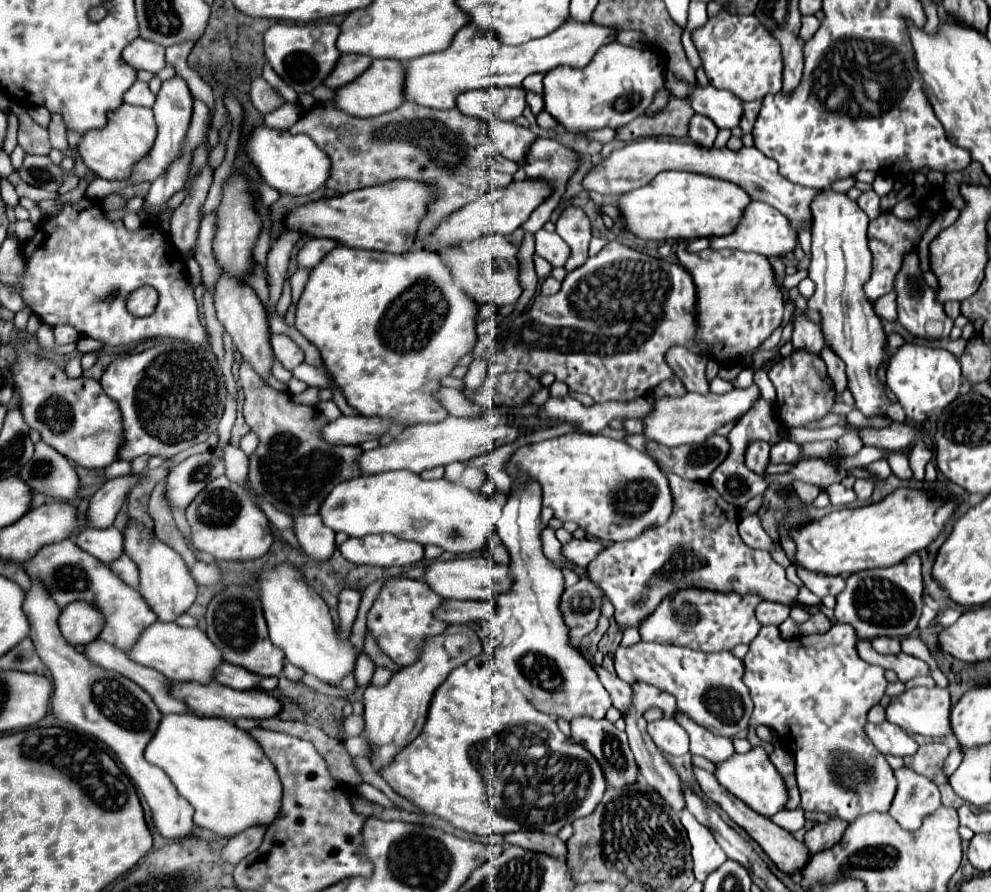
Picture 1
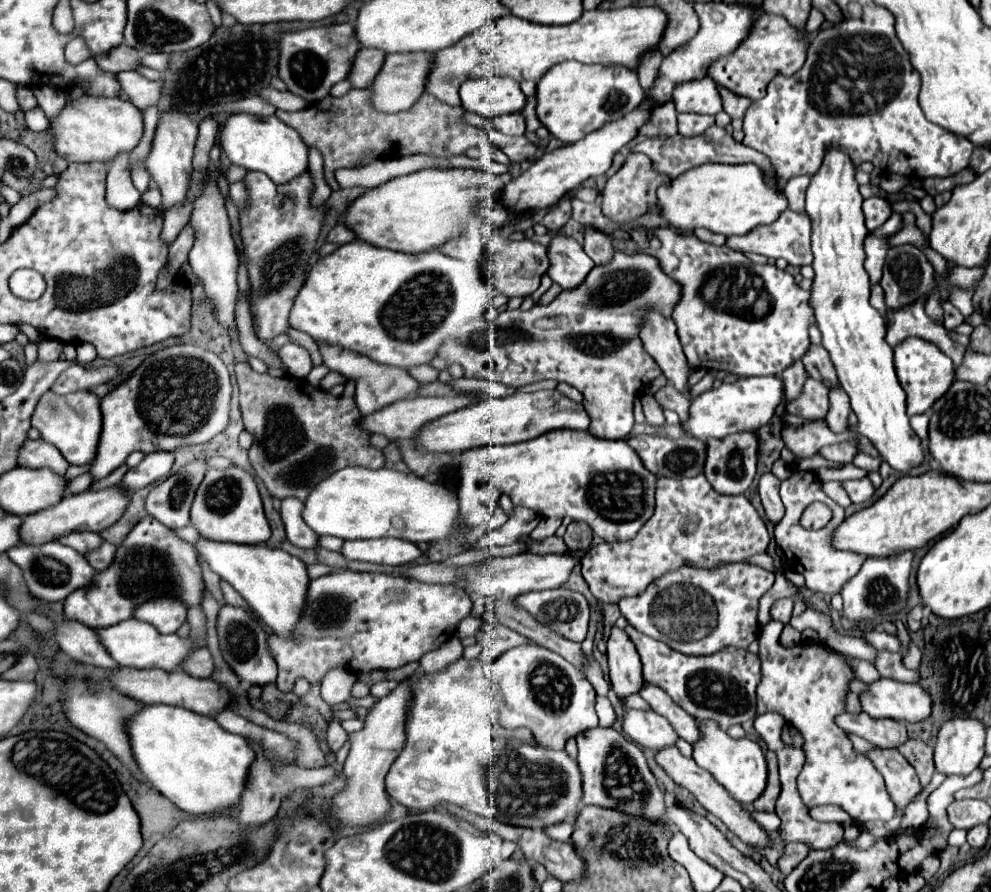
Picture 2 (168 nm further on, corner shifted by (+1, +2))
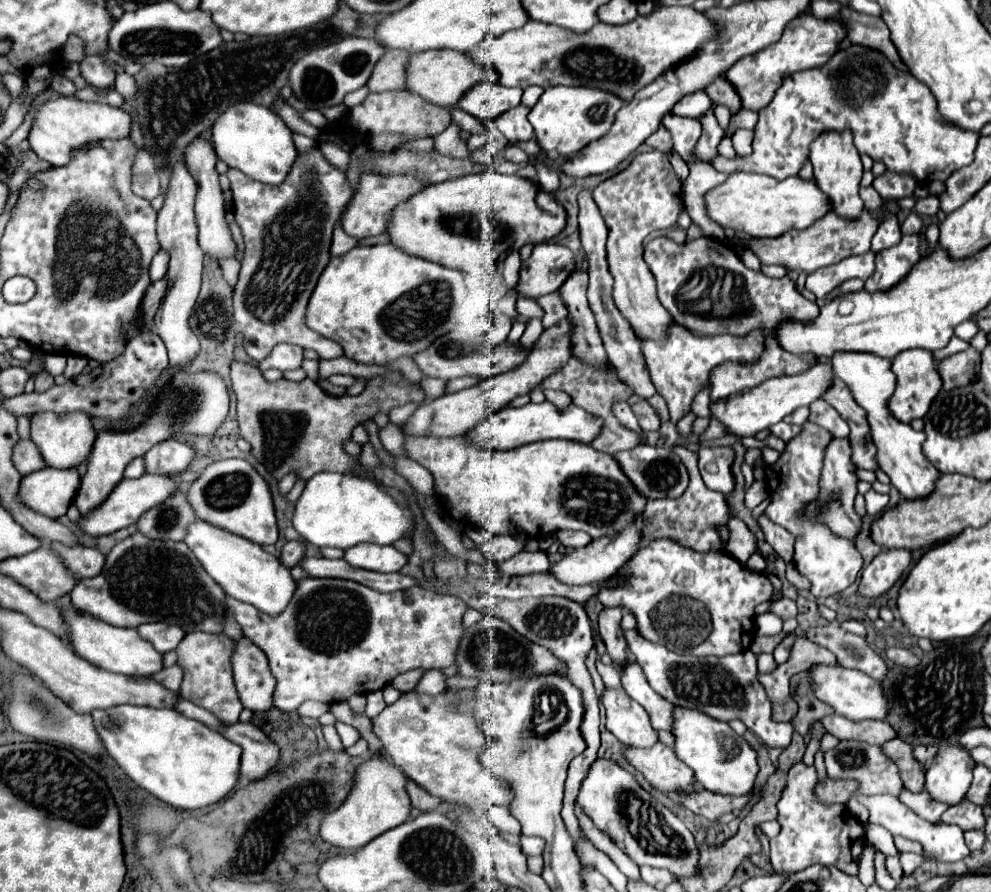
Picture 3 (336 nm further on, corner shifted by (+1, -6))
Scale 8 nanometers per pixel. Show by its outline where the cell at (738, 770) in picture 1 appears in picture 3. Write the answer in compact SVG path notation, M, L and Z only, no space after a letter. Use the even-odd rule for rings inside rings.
M676 706L674 718L674 752L686 766L694 770L696 782L702 788L730 796L744 796L754 792L758 760L756 752L748 746L748 742L742 736L738 736L726 722L718 722L698 710Z

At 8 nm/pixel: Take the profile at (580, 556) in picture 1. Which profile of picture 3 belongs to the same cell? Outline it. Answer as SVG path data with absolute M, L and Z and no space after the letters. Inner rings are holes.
M520 552L514 558L496 564L496 570L502 574L532 574L532 572L546 572L548 552Z

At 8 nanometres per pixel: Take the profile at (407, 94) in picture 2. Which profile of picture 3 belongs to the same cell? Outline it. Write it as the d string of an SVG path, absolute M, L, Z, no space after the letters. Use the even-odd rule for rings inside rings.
M428 50L412 54L406 62L406 90L412 94L418 94L424 102L436 104L436 106L456 106L456 102L462 98L462 94L472 88L476 82L482 80L498 80L498 74L490 68L474 64L466 54L454 52L454 50Z

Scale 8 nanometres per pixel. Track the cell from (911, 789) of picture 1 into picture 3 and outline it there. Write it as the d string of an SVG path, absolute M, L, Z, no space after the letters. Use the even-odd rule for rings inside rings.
M842 740L834 750L824 752L826 758L826 770L832 778L854 778L860 782L862 794L892 794L898 796L904 790L904 784L900 780L900 770L888 756L884 756L880 746L870 746L856 740Z

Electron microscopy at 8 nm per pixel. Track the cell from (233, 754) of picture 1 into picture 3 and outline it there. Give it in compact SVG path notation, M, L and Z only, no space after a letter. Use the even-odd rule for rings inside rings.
M112 706L106 710L92 712L94 728L98 736L102 738L108 754L116 760L116 764L144 790L148 790L158 800L180 808L180 810L198 810L210 804L220 802L238 780L238 768L240 768L240 756L242 748L226 740L222 734L212 732L202 722L182 716L176 710L158 710L158 708L146 708L146 706Z

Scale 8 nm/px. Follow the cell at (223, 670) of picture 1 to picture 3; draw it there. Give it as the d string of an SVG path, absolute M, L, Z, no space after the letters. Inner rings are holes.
M174 664L174 666L170 666L170 668L160 670L160 672L154 674L152 678L158 680L160 684L164 684L168 690L178 692L178 690L180 690L180 682L182 682L182 678L184 678L182 674L184 674L184 670L182 670L178 664Z

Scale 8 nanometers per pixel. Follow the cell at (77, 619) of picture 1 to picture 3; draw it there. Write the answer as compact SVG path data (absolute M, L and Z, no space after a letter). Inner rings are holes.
M134 532L120 544L116 544L110 554L106 556L106 564L102 572L94 578L80 580L72 596L72 608L82 614L90 614L110 626L124 626L136 628L144 622L166 622L176 624L184 632L222 632L222 620L226 614L224 606L224 592L222 588L204 572L202 564L192 556L192 550L186 548L184 542L164 542L164 540L148 540L148 536L140 536Z

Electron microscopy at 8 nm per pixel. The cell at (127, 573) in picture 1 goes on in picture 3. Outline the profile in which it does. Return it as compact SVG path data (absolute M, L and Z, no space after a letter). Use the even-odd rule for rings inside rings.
M50 544L66 562L66 566L80 578L92 578L102 572L106 556L98 548L86 548L86 546L76 546L76 548L66 548L64 544Z

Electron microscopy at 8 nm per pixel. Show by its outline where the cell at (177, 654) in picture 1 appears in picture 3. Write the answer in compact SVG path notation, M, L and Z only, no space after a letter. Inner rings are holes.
M64 612L66 622L70 624L70 644L78 656L88 660L90 664L104 668L108 672L118 672L126 676L152 676L164 668L162 654L144 640L136 628L116 628L104 624L92 616L78 612Z

